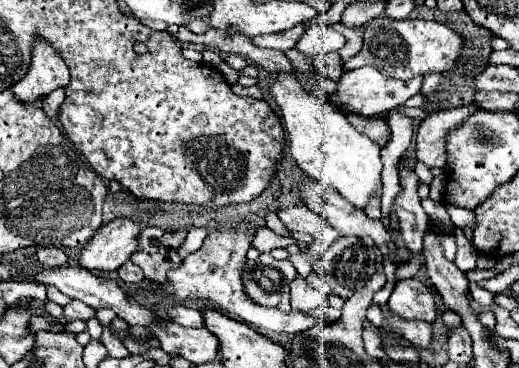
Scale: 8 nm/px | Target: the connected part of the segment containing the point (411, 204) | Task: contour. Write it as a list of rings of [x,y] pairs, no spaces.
[[[401,159],[397,165],[401,191],[395,197],[395,213],[399,217],[401,235],[411,253],[419,253],[423,247],[423,237],[429,231],[429,217],[421,207],[421,199],[417,195],[419,177],[407,159]]]

